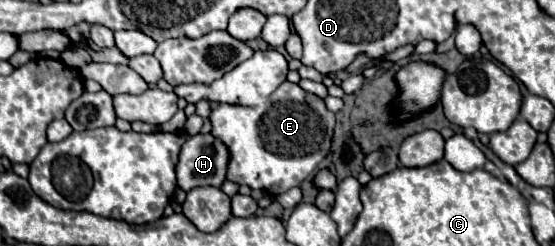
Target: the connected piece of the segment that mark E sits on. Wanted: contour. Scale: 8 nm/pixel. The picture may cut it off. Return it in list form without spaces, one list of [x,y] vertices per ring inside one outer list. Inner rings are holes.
[[[289,81],[279,85],[265,105],[239,107],[221,103],[211,111],[209,119],[213,137],[225,141],[229,149],[227,181],[261,189],[269,195],[299,187],[313,173],[331,149],[335,127],[335,115],[327,111],[323,99]]]

